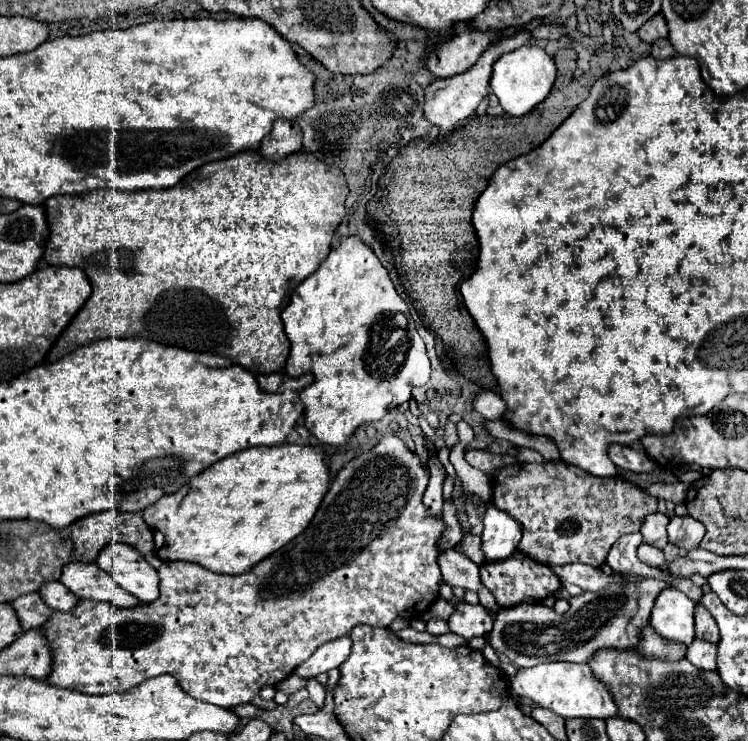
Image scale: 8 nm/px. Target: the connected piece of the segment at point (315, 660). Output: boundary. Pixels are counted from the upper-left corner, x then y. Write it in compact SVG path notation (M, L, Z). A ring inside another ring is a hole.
M350 637L336 639L324 647L320 647L310 659L306 659L300 667L296 667L296 675L302 679L314 679L320 673L328 673L330 669L338 669L350 657Z

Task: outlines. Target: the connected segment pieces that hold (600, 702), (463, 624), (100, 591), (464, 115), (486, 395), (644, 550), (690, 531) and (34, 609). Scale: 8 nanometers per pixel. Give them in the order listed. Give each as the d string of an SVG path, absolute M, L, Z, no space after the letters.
M544 663L530 669L520 669L512 679L508 679L508 691L518 697L530 699L538 707L546 707L564 719L574 717L600 717L608 719L618 713L612 695L600 681L594 679L586 663Z
M452 597L452 603L458 605L458 609L448 619L452 633L458 633L466 641L470 641L474 637L482 637L492 631L494 619L490 617L490 613L482 605L460 603L456 597Z
M68 563L60 581L80 599L108 601L118 607L136 607L140 601L128 595L106 571L100 571L96 563Z
M526 29L518 31L514 35L506 35L506 37L498 39L498 41L494 41L492 47L488 47L480 55L478 63L472 69L468 69L466 73L452 75L448 79L436 79L434 83L430 83L426 87L426 105L424 105L426 119L432 121L434 125L438 125L442 129L442 133L450 133L452 129L456 129L458 123L468 119L476 111L478 103L488 95L488 91L490 91L490 77L492 77L492 65L496 63L496 59L502 57L504 53L510 53L510 51L526 45L530 39L532 39L532 33L526 31Z
M484 391L476 401L474 401L474 407L476 411L488 419L488 421L506 421L506 413L508 413L508 407L506 403L502 401L500 395L492 393L492 391Z
M642 543L638 547L638 559L650 567L664 567L664 555L660 549L652 547L652 545L646 545Z
M672 517L670 525L668 525L668 539L670 543L674 543L676 547L682 547L686 551L692 551L700 545L702 537L704 537L706 529L702 523L698 523L696 519L688 517Z
M40 593L22 595L20 599L16 599L16 603L12 603L12 607L16 609L24 631L42 627L42 625L52 617L52 613L54 613L54 611L44 603L44 599L40 597Z

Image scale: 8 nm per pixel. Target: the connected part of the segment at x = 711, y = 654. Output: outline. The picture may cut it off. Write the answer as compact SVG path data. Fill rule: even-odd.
M694 639L692 645L686 651L686 659L696 665L698 669L716 669L716 653L718 647L714 643L708 643L704 639Z

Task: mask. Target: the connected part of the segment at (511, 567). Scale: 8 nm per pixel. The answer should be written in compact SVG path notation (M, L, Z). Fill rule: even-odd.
M516 553L504 561L484 563L480 567L480 579L482 579L482 585L494 595L498 607L516 607L520 603L540 603L562 587L560 579L556 579L550 567L540 565L530 557L524 557L524 553Z

